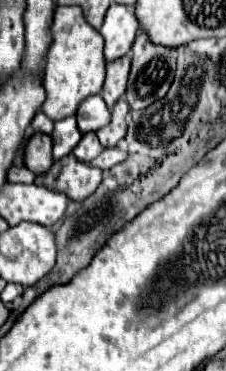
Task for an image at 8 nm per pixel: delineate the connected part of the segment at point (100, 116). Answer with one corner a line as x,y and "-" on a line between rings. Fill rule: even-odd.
101,95
87,97
77,111
77,121
79,121
81,133
99,131
101,127
105,127
109,123
109,119
111,119
111,111
107,109

